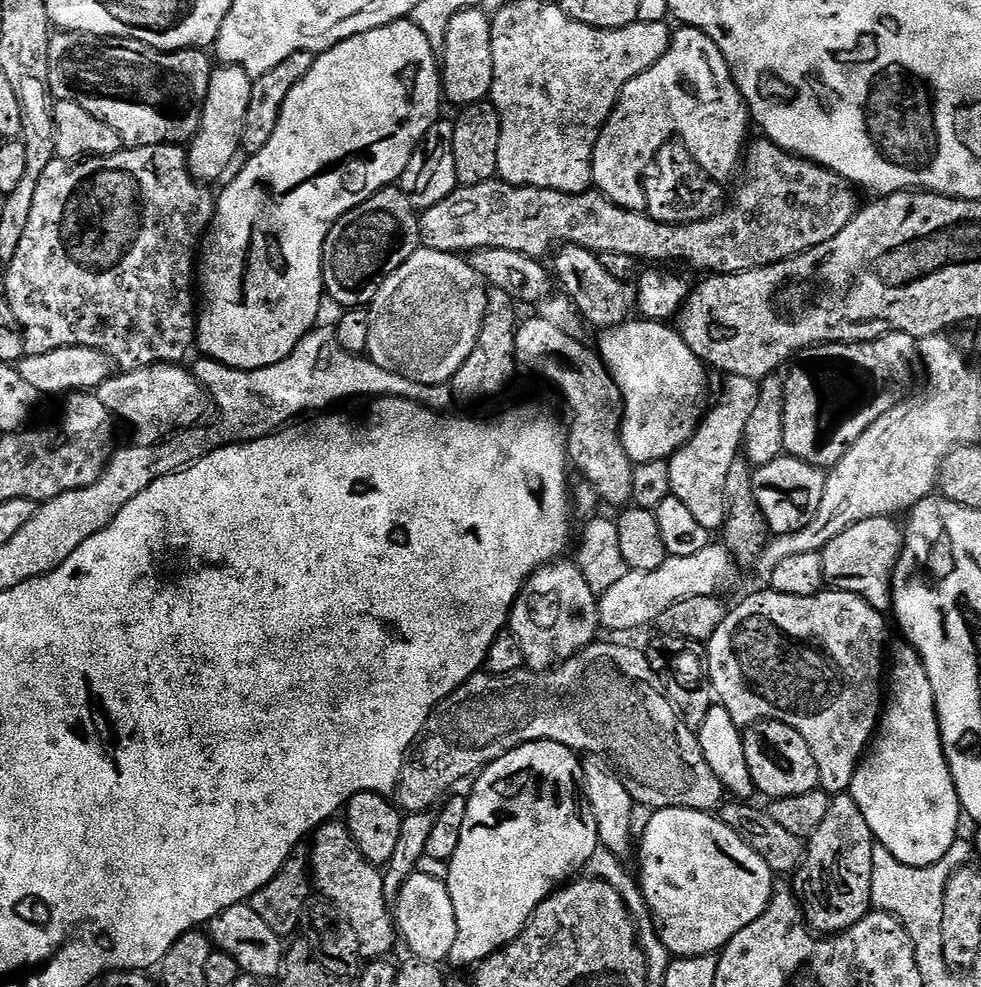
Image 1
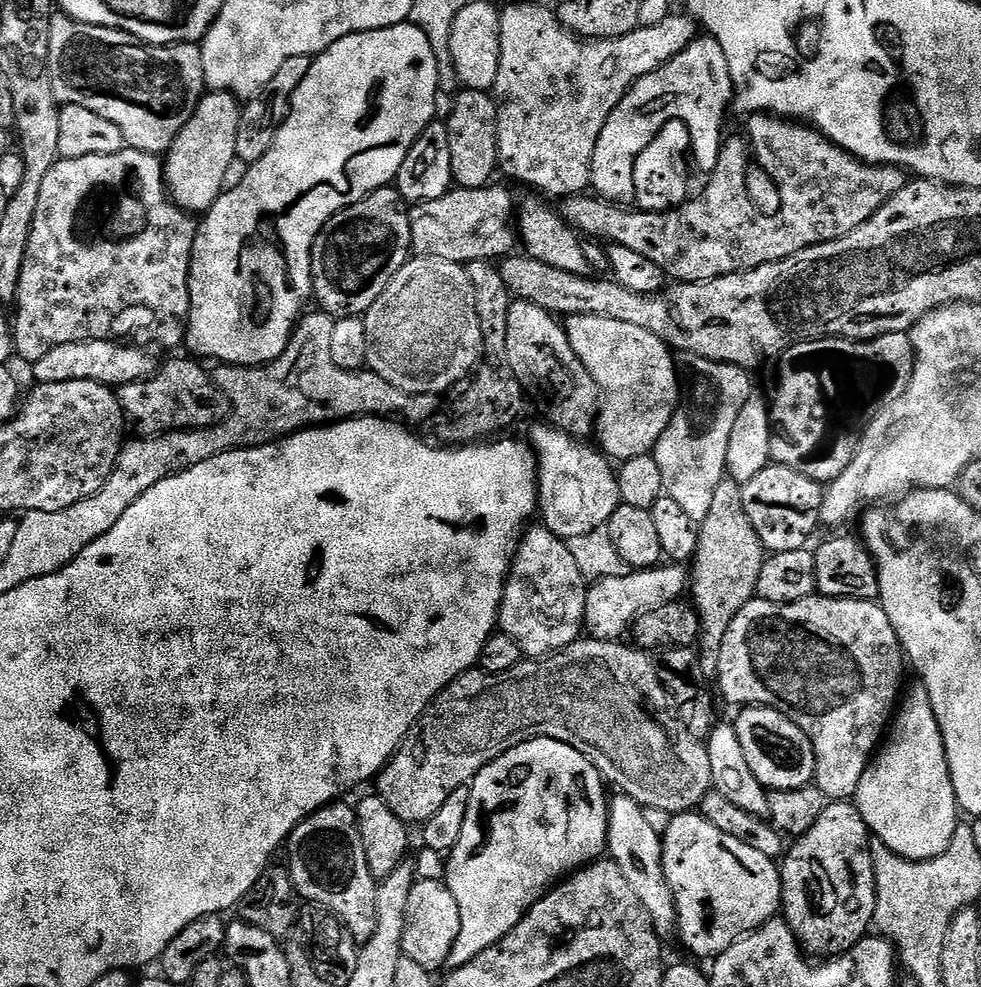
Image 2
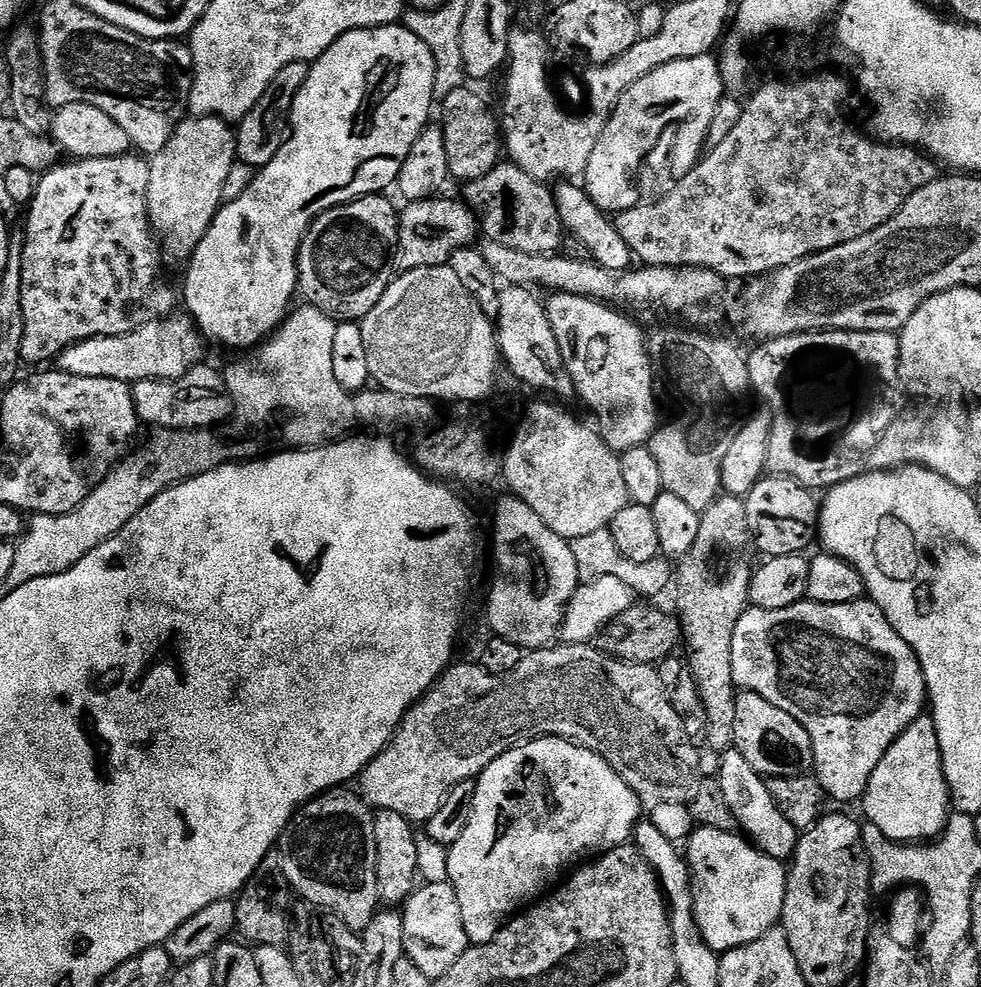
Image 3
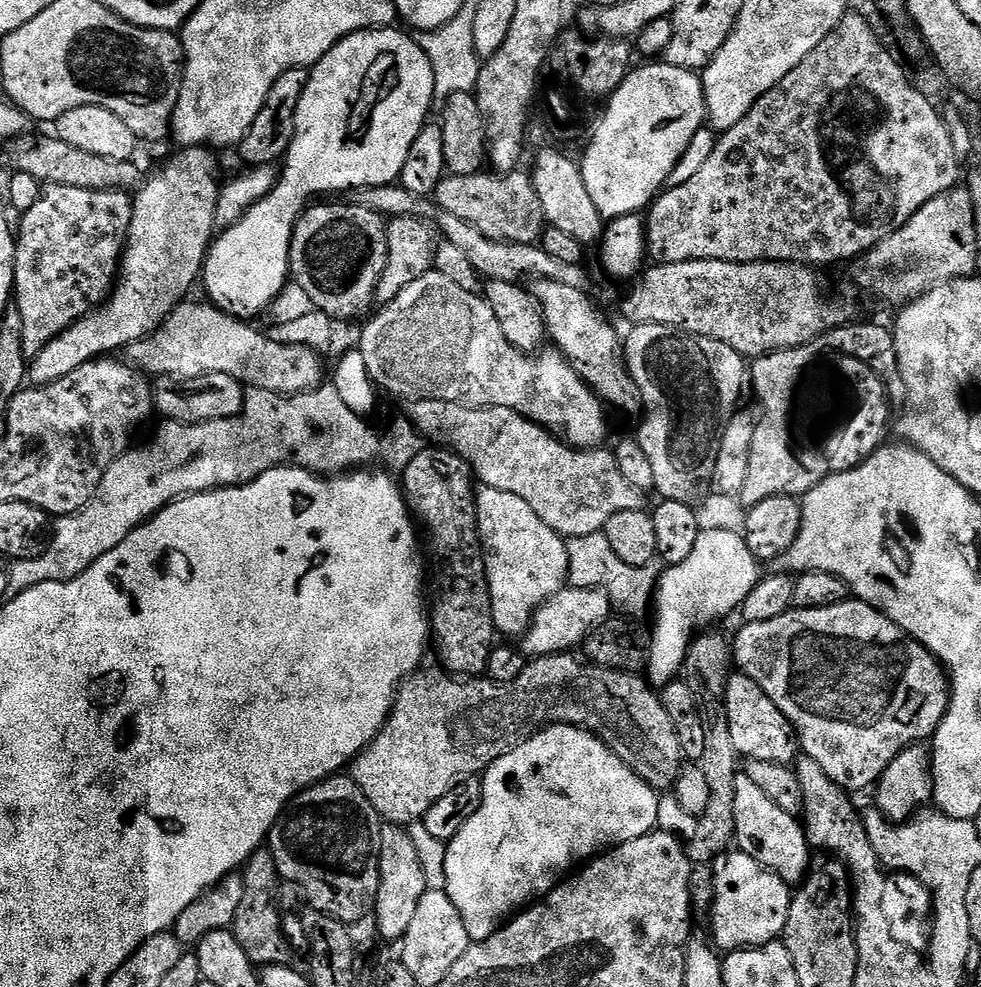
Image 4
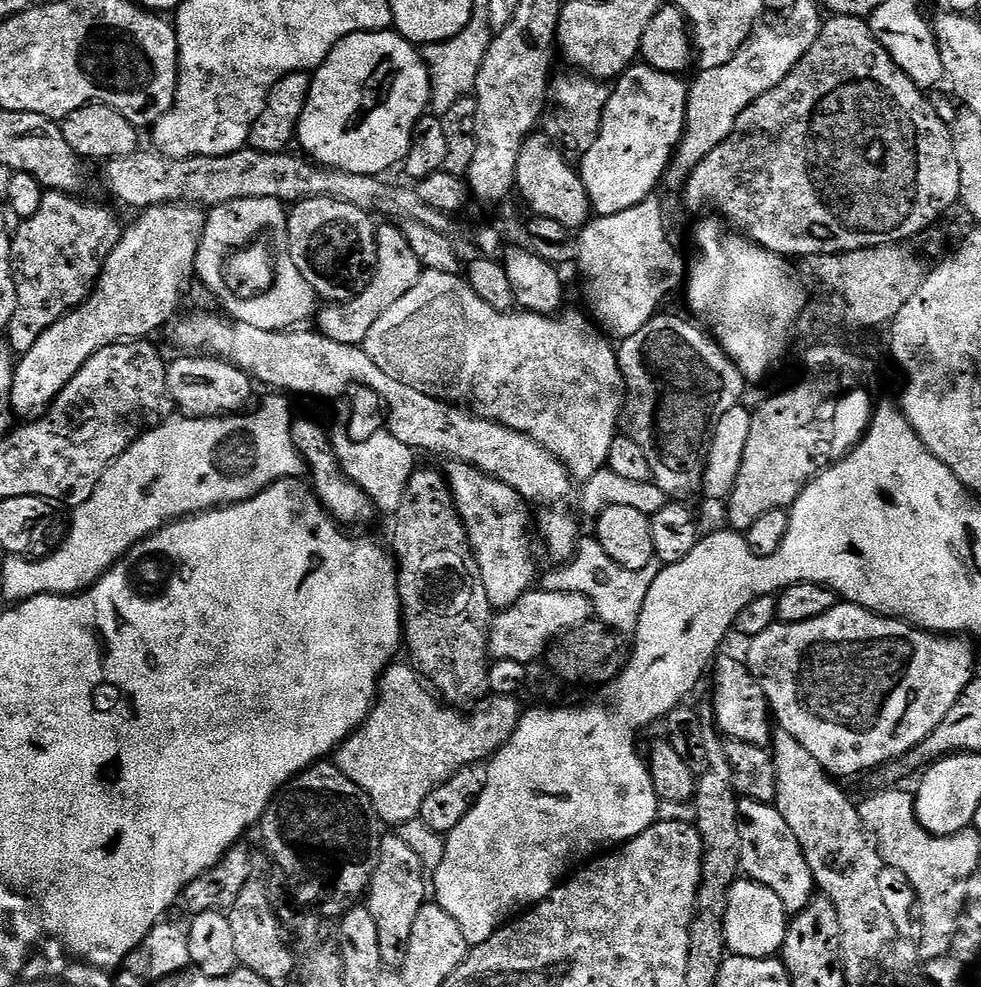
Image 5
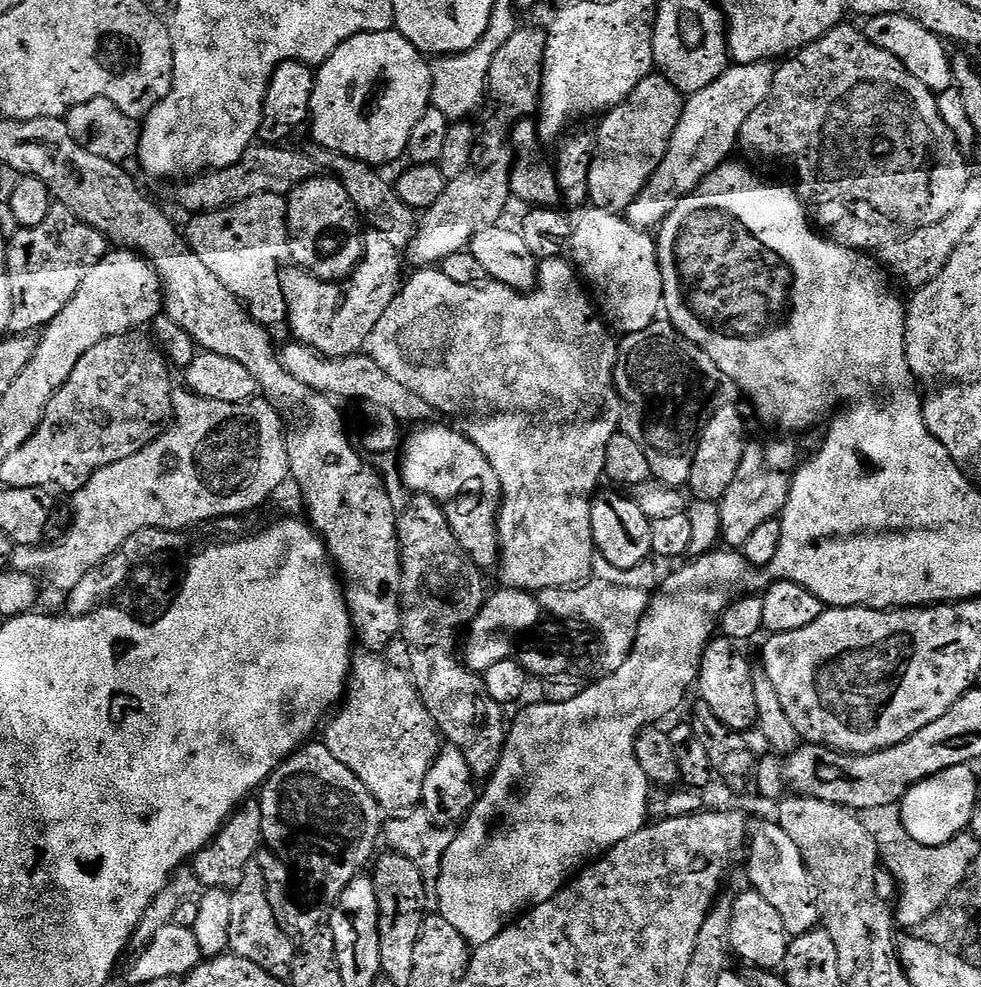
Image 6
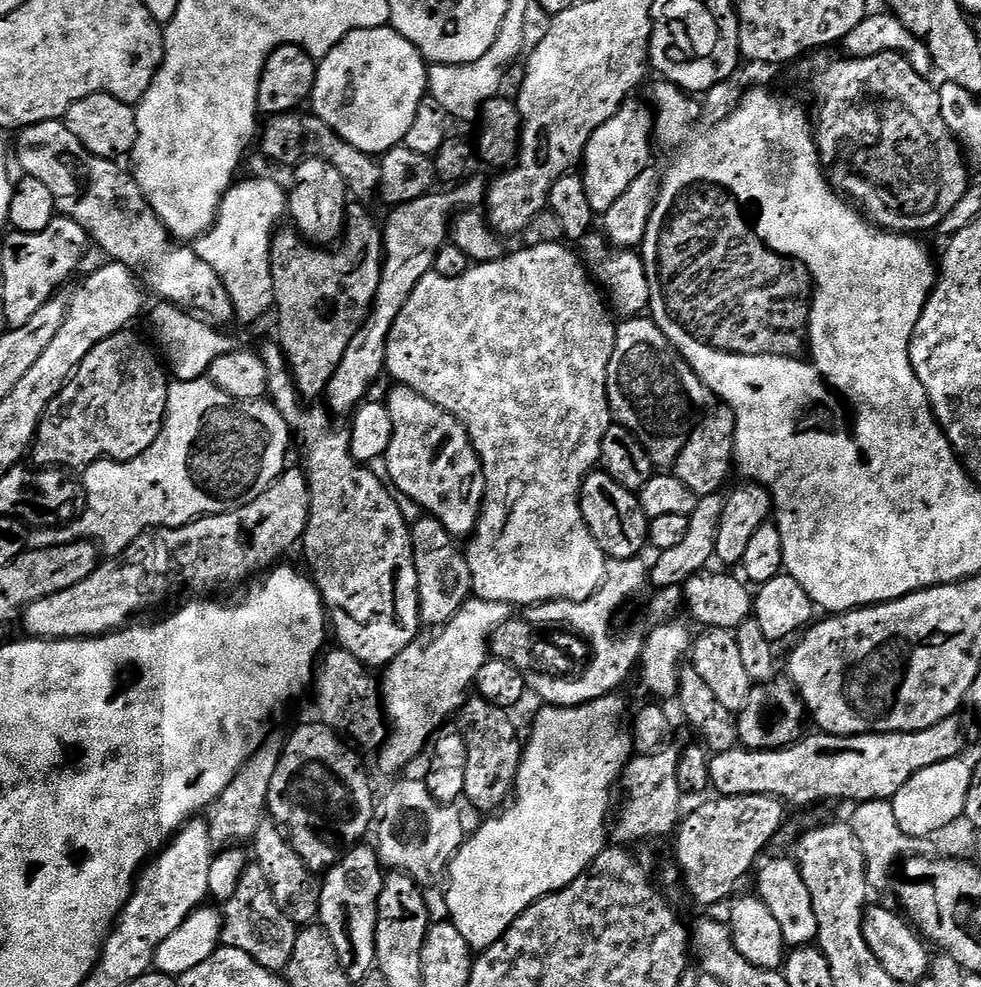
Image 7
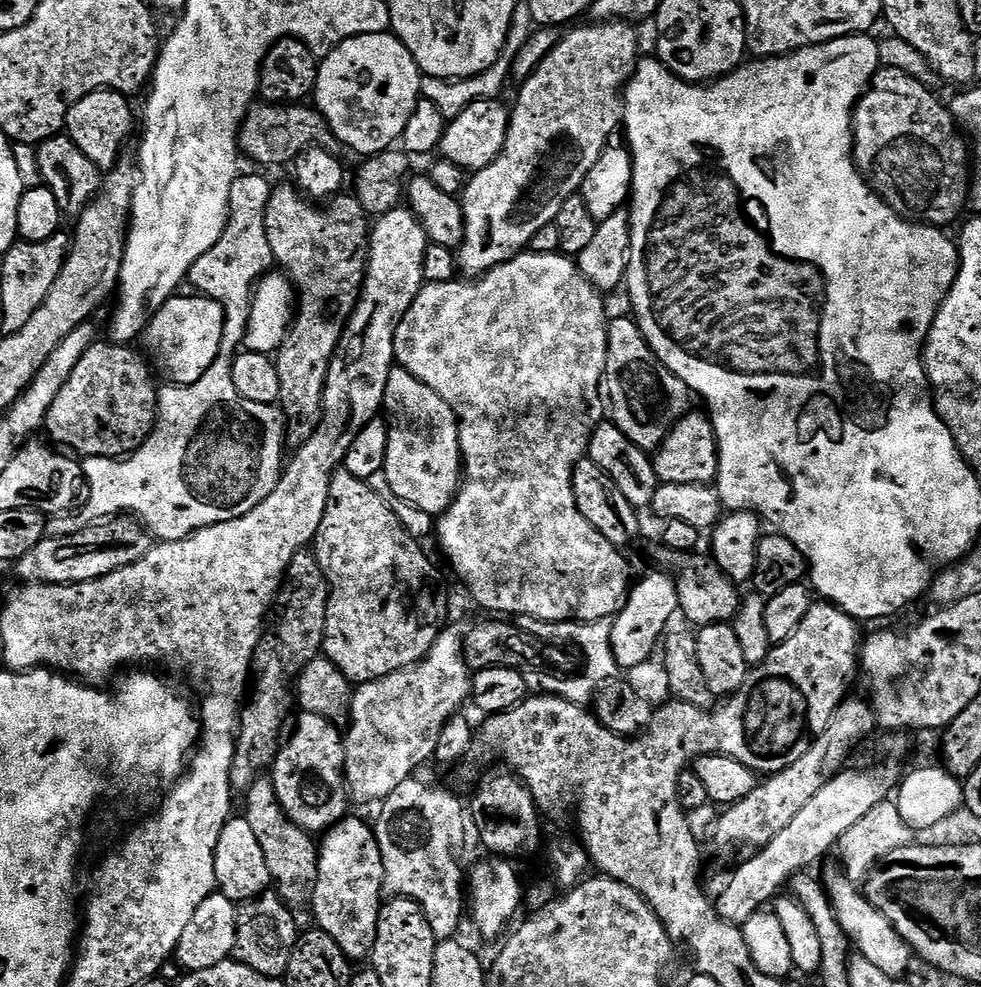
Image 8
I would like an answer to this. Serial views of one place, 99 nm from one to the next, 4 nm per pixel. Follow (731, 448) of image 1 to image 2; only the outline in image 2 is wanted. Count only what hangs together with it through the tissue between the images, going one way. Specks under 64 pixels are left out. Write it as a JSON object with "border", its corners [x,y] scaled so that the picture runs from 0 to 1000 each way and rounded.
{"border":[[[702,360],[696,365],[695,389],[699,394],[699,408],[690,416],[675,444],[671,444],[667,461],[675,480],[677,502],[687,505],[687,509],[691,509],[696,519],[713,533],[727,511],[728,496],[740,485],[738,473],[744,436],[748,436],[752,415],[760,411],[760,403],[769,396],[769,389],[762,382],[766,380],[750,369],[733,369]]]}

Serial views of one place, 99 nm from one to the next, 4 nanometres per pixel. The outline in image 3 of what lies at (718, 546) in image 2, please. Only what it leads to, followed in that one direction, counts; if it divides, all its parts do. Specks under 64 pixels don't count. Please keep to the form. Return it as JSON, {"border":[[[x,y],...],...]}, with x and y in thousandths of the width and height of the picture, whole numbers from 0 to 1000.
{"border":[[[735,502],[715,520],[710,548],[687,578],[688,619],[693,630],[697,660],[701,663],[699,672],[713,695],[712,708],[718,717],[718,750],[732,764],[745,759],[749,753],[748,730],[752,699],[747,691],[745,664],[748,634],[752,632],[758,619],[761,619],[765,610],[764,592],[768,576],[760,571],[746,571],[738,584],[730,587],[725,581],[724,569],[732,559],[750,559],[761,550],[764,552],[765,548],[766,539],[757,506]]]}

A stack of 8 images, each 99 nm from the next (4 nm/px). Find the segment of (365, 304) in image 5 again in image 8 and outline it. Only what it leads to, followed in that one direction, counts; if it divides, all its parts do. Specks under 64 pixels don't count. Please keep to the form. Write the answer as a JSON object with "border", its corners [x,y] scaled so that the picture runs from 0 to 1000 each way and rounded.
{"border":[[[294,184],[278,189],[269,224],[277,262],[286,267],[288,279],[298,285],[300,293],[298,326],[279,364],[292,427],[292,450],[301,456],[319,442],[326,430],[336,367],[367,304],[371,275],[375,273],[377,220],[362,198],[340,199],[330,210],[311,199],[301,185]]]}

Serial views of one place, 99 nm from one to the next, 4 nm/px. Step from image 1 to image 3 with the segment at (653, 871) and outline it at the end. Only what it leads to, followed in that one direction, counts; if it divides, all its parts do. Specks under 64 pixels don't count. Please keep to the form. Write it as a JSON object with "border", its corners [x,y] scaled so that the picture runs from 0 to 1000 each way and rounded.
{"border":[[[710,838],[709,844],[701,851],[701,867],[699,863],[699,874],[703,880],[705,889],[705,917],[707,918],[707,930],[712,934],[712,942],[716,946],[716,950],[728,961],[731,967],[737,967],[760,958],[765,954],[769,954],[773,950],[777,950],[777,946],[781,946],[787,940],[792,939],[796,935],[799,927],[799,911],[801,910],[801,898],[803,897],[803,879],[798,874],[789,869],[785,869],[780,863],[776,863],[770,855],[764,853],[757,846],[751,845],[749,842],[737,843],[731,839]]]}

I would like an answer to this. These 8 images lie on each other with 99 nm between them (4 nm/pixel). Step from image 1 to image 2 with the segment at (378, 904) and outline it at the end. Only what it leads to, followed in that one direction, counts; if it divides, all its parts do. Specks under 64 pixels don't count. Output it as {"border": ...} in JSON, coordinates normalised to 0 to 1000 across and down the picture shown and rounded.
{"border":[[[339,813],[324,820],[295,845],[292,878],[301,907],[341,929],[362,945],[364,957],[370,958],[381,946],[381,910],[385,894],[377,886],[377,877],[373,873],[373,857],[369,857],[362,818],[351,814],[355,813]]]}

